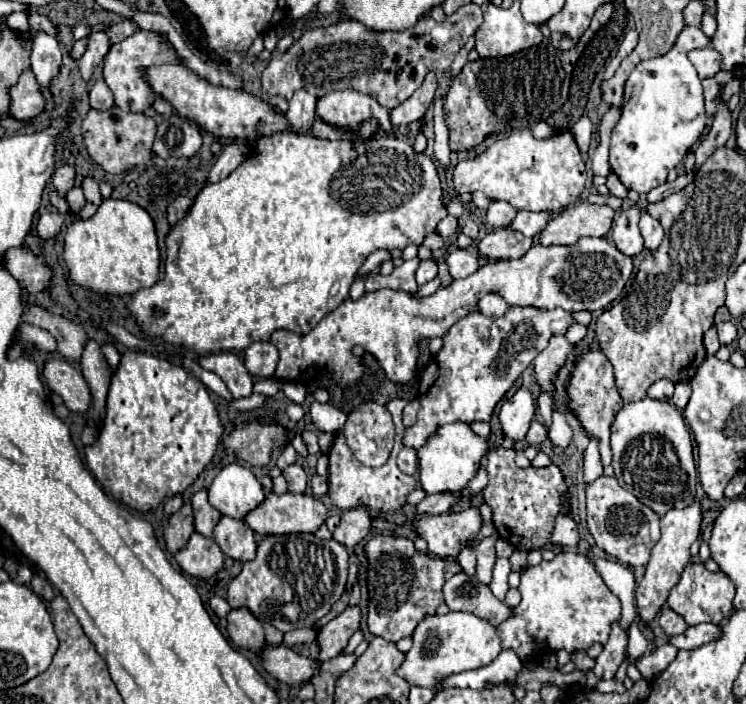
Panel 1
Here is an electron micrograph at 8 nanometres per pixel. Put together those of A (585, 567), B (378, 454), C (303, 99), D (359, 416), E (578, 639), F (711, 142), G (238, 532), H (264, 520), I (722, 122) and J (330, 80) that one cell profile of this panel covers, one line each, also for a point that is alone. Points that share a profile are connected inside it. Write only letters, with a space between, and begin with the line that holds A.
A E
B D
C
F I
G
H
J

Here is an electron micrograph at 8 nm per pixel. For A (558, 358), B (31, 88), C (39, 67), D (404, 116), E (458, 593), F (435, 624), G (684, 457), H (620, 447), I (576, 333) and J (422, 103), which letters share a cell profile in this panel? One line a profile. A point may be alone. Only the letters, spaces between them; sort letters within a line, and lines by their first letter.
A
B
C
D J
E
F
G H
I

